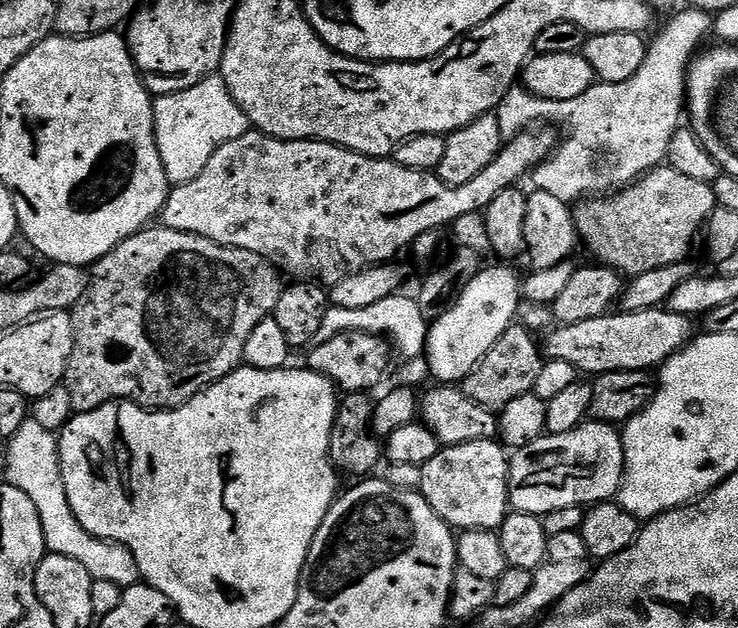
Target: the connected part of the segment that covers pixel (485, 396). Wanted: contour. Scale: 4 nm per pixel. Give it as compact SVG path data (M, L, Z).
M514 322L504 331L502 338L494 342L486 358L482 358L478 367L462 381L462 391L482 406L493 410L502 409L514 402L514 398L522 398L522 394L535 389L545 359L541 341L539 344L532 337L530 329L523 328L520 322Z

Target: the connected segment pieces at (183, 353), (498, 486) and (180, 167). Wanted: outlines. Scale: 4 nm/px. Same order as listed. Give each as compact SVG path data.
M150 226L130 238L126 238L110 254L106 254L91 265L86 294L82 294L82 298L71 313L72 321L76 324L76 341L68 369L64 375L63 387L70 390L73 413L89 412L114 400L130 400L149 410L182 407L185 402L195 398L199 392L211 387L222 378L226 378L244 364L246 338L250 338L250 334L254 334L254 326L258 326L258 322L269 319L275 313L278 298L284 292L285 287L286 284L282 279L280 269L274 267L266 258L262 258L250 250L224 247L213 240L178 230L170 230L163 226Z
M475 440L465 444L449 444L441 447L430 462L422 468L420 493L430 502L430 506L453 529L487 528L498 530L504 524L510 511L510 456L503 443L496 440Z
M219 74L207 76L198 86L190 86L190 90L155 97L152 109L158 154L172 186L198 178L219 148L250 130L246 114L234 102L224 77Z

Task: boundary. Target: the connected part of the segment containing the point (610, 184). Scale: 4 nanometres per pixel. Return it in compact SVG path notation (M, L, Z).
M691 6L682 8L657 34L656 41L649 43L646 62L626 82L597 82L586 94L569 100L547 100L523 86L511 88L504 95L494 114L506 138L518 135L533 122L551 122L556 126L568 123L572 127L552 155L531 173L530 180L539 191L579 202L626 188L667 161L672 139L682 128L680 116L682 120L686 112L689 63L697 55L704 35L714 28L709 13Z

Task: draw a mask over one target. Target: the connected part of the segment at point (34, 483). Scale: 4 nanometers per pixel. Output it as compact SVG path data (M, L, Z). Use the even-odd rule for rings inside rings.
M29 418L20 430L7 441L8 446L8 476L7 483L18 486L29 496L30 502L38 510L38 518L42 518L42 530L44 531L44 542L49 553L57 552L66 558L74 558L86 566L86 570L93 580L105 580L106 582L118 582L120 588L128 588L131 584L141 583L142 577L138 570L138 562L134 554L128 548L120 544L111 544L108 540L100 540L97 536L91 536L78 522L74 510L70 508L70 502L66 496L63 472L60 469L60 453L58 451L57 433L38 426L38 422Z

